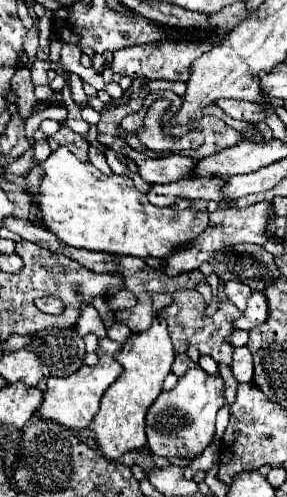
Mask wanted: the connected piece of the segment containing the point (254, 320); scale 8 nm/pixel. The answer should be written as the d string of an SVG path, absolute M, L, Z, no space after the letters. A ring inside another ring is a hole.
M254 290L252 296L248 298L246 310L242 312L240 318L236 318L232 322L232 326L240 328L240 330L252 330L258 324L262 324L266 318L268 318L268 306L264 304L264 294L258 292L258 290Z

